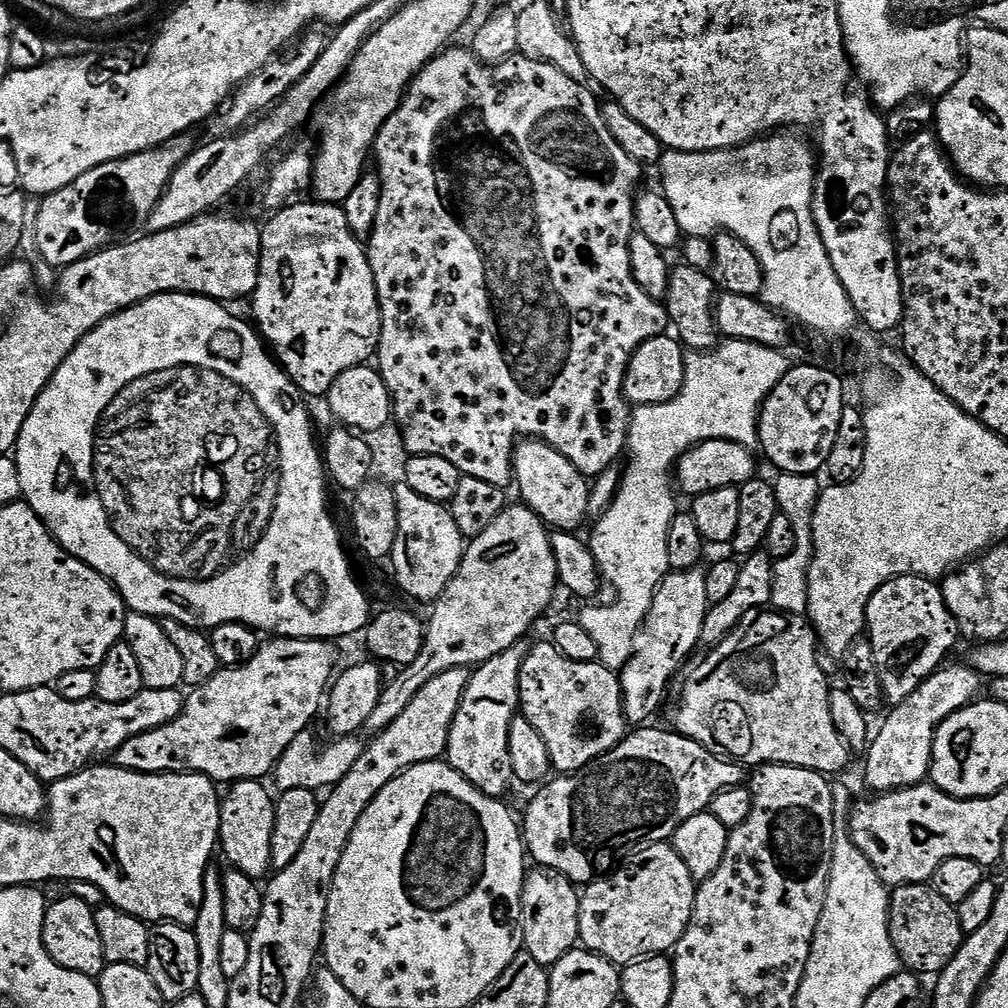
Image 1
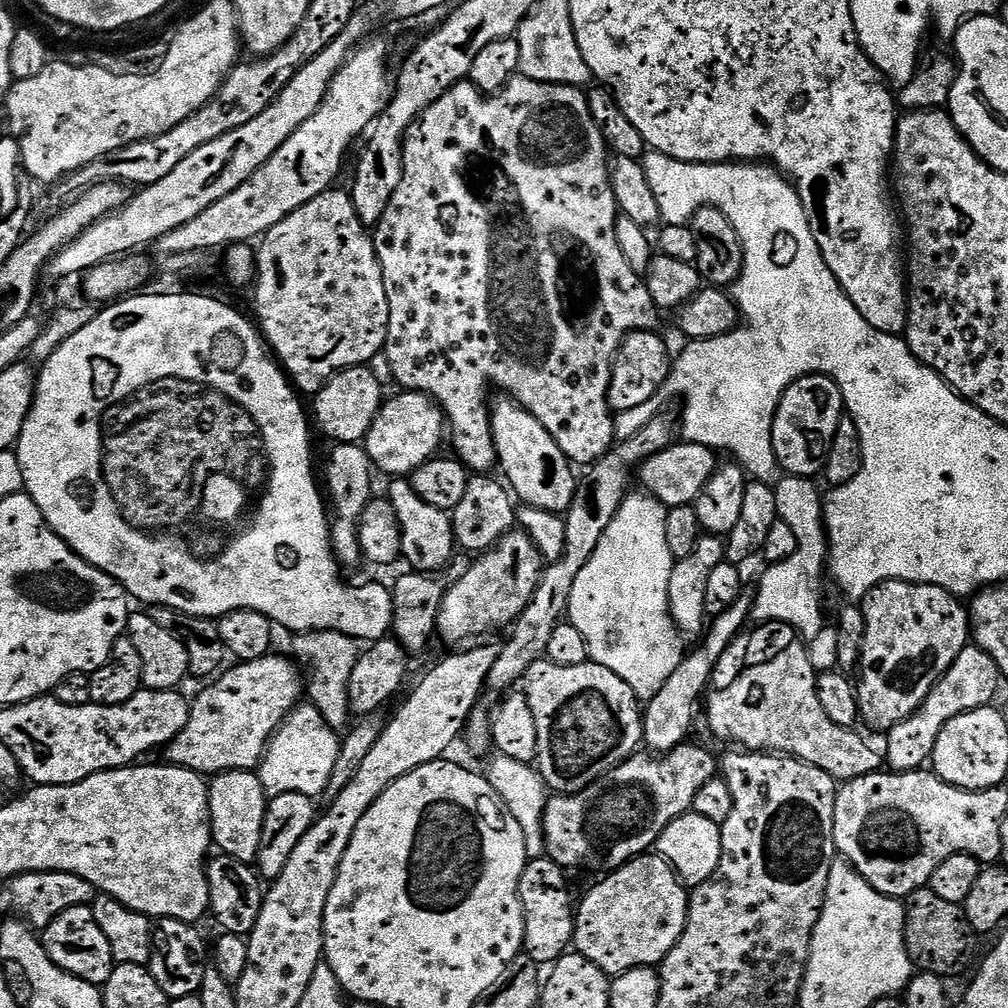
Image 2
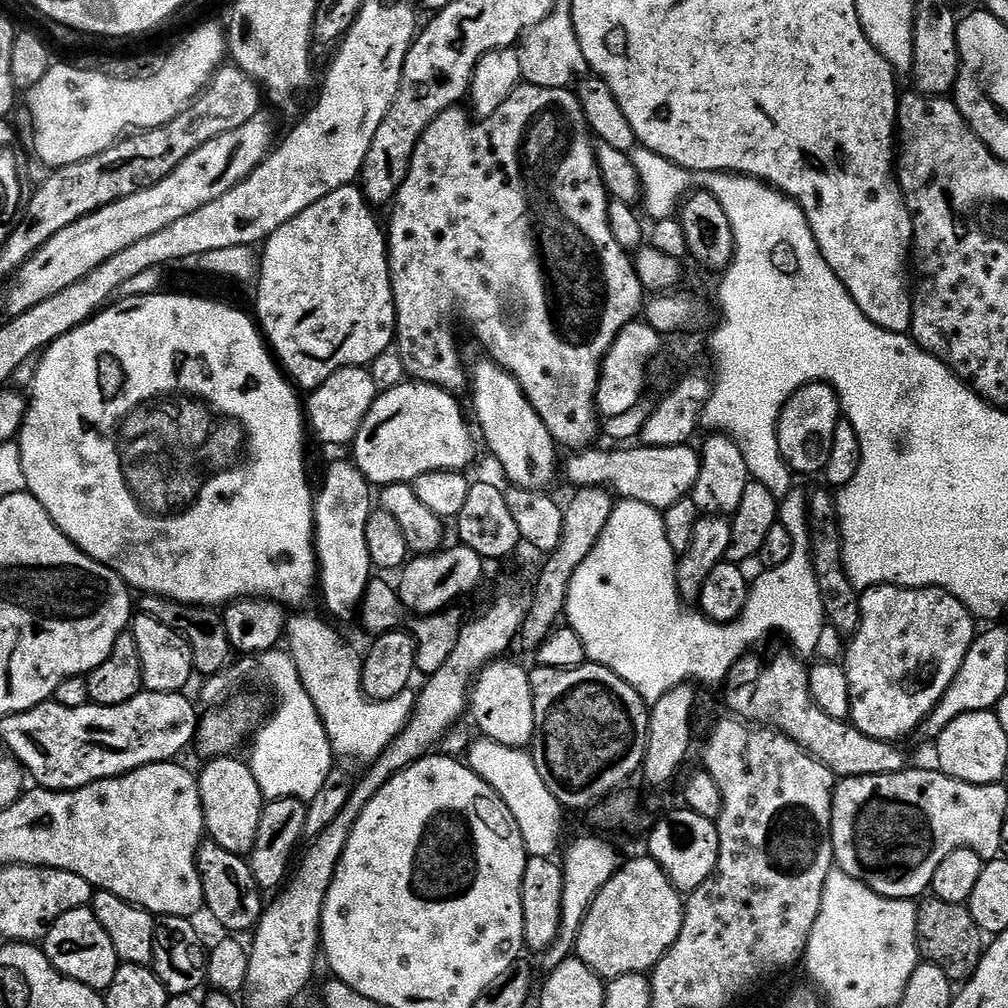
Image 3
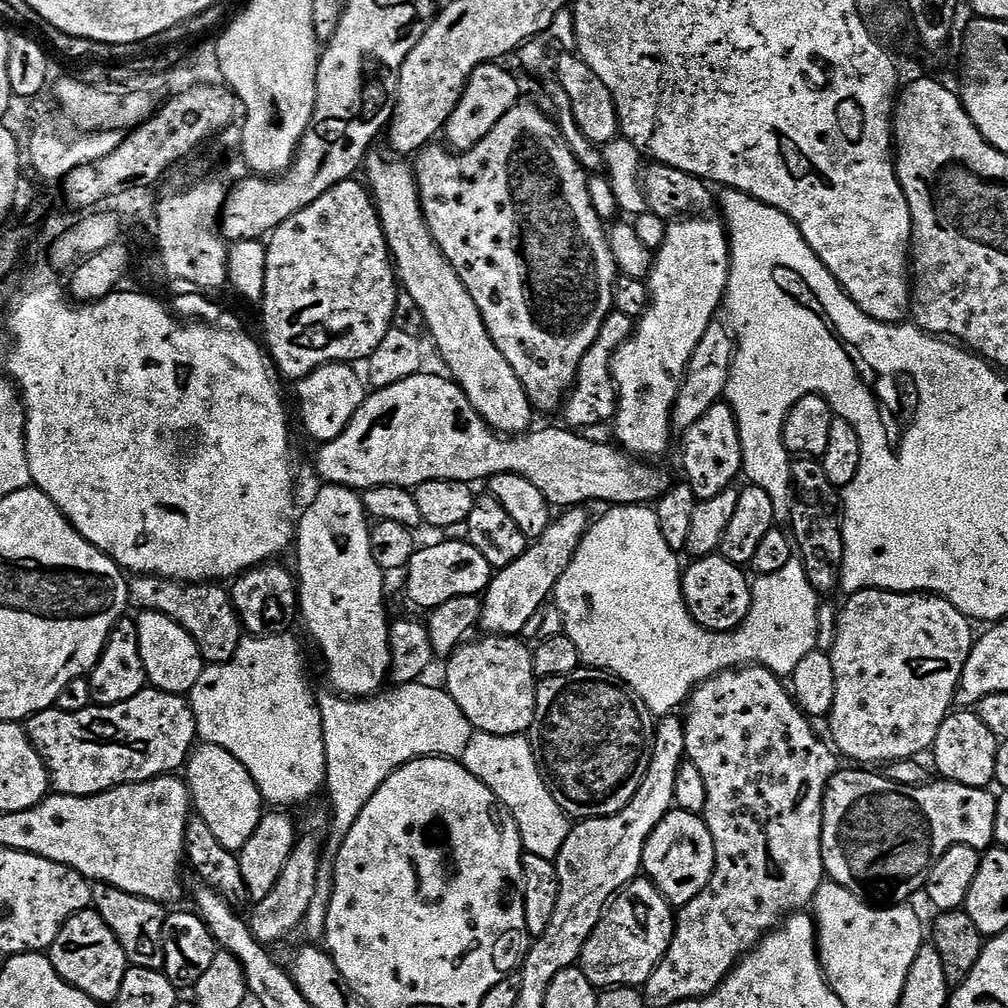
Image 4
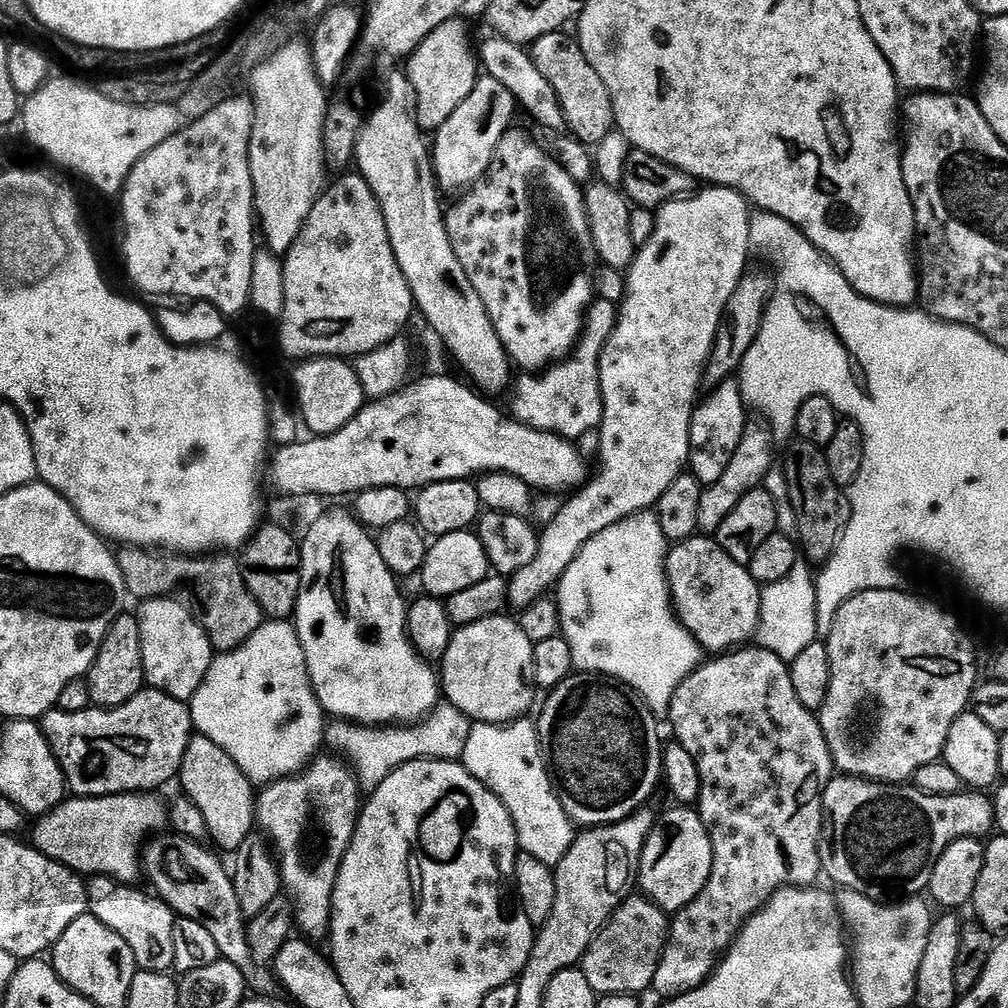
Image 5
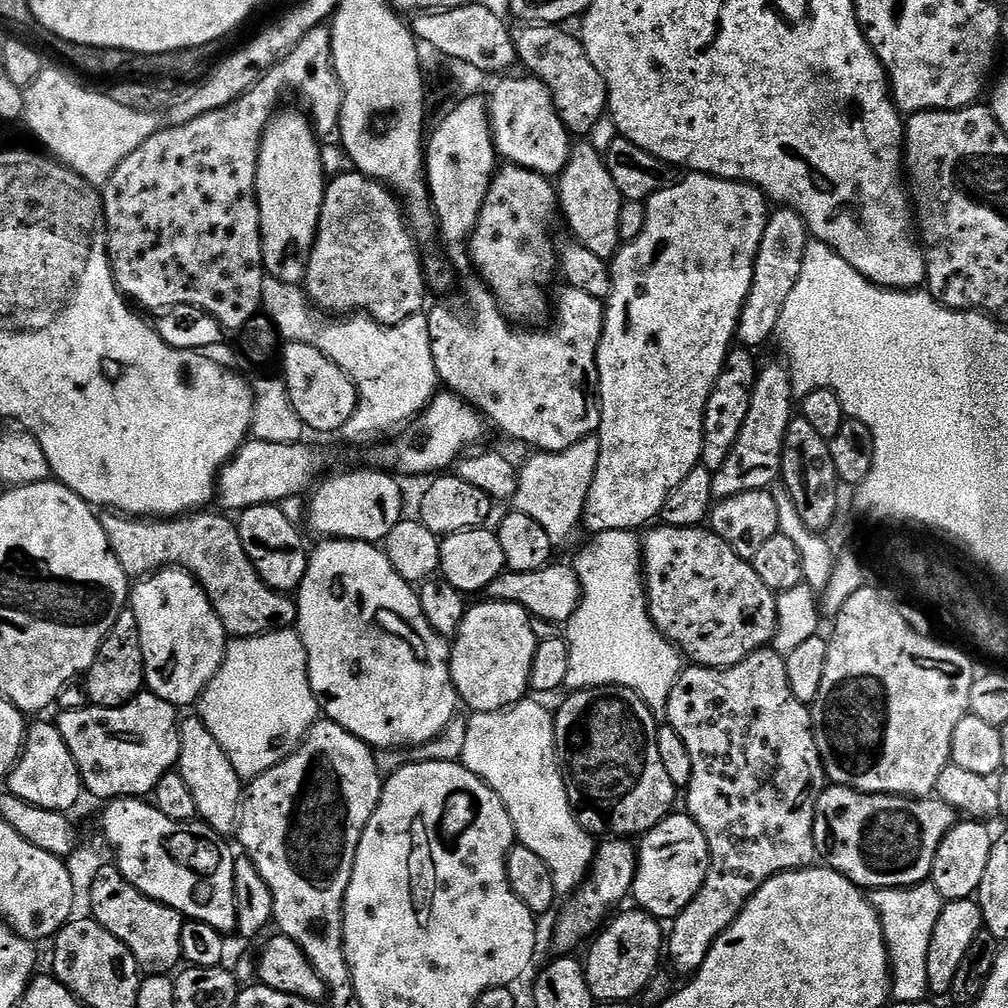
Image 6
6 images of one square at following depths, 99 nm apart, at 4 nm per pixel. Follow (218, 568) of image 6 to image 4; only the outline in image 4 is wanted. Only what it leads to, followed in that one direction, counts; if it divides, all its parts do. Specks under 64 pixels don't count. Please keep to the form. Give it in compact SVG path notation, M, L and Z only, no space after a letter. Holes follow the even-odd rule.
M136 574L128 580L128 603L140 612L166 614L166 618L178 622L178 626L194 638L200 647L200 655L208 664L221 664L234 658L242 639L240 619L232 605L232 593L224 587L220 582L187 584L182 580Z

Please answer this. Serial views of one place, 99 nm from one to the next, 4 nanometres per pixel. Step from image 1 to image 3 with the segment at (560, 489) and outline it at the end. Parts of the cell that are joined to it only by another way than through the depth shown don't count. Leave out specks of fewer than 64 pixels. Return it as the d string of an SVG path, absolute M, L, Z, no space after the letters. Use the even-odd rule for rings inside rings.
M491 358L483 359L472 368L472 408L480 423L479 435L482 440L484 435L489 450L496 455L501 470L515 487L547 489L547 484L556 476L558 445L512 373Z

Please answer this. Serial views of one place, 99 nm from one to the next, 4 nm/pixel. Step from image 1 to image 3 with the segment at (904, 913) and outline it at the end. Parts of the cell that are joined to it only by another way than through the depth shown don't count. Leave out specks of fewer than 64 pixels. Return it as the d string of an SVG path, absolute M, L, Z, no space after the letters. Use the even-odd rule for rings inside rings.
M935 898L925 899L924 902L925 904L921 903L916 910L916 944L920 948L921 957L927 963L938 966L938 970L942 970L942 974L946 974L949 980L967 982L976 973L976 967L980 964L980 957L986 951L985 933L980 931L978 922L974 922L972 912L967 906L954 902L942 902Z

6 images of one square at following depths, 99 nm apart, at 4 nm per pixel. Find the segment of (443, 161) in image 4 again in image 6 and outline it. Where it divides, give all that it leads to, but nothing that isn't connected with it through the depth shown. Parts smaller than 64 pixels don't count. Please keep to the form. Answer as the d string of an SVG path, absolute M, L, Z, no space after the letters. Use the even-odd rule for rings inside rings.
M508 164L501 167L496 175L492 177L492 185L486 194L486 202L480 211L480 217L476 223L476 229L473 230L470 239L467 241L466 249L472 255L472 264L477 268L479 279L483 280L488 285L493 294L496 295L496 301L500 304L500 310L513 322L527 322L529 325L536 326L544 315L549 315L550 312L550 296L548 300L548 287L552 284L552 279L558 276L558 248L557 245L552 245L552 223L558 220L558 188L549 177L543 176L540 172L534 170L526 170L519 168L517 164Z

